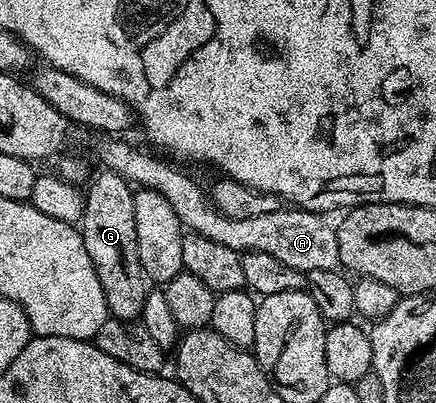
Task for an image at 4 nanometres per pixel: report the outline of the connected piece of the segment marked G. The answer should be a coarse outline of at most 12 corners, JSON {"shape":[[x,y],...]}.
{"shape":[[98,170],[80,231],[107,313],[138,320],[148,281],[131,185]]}

